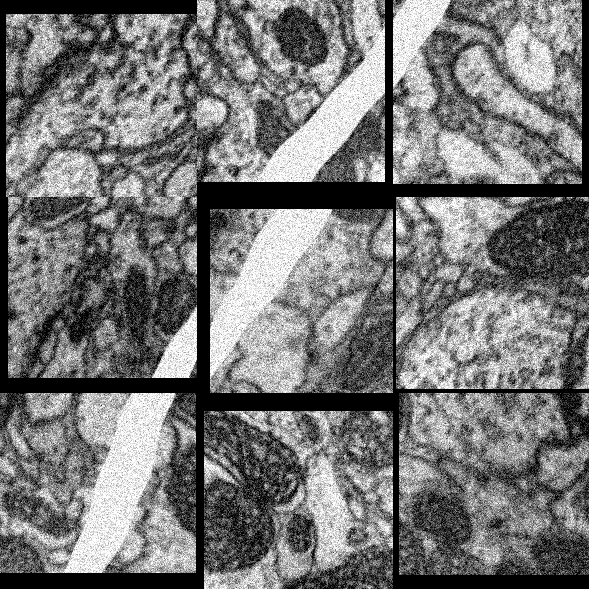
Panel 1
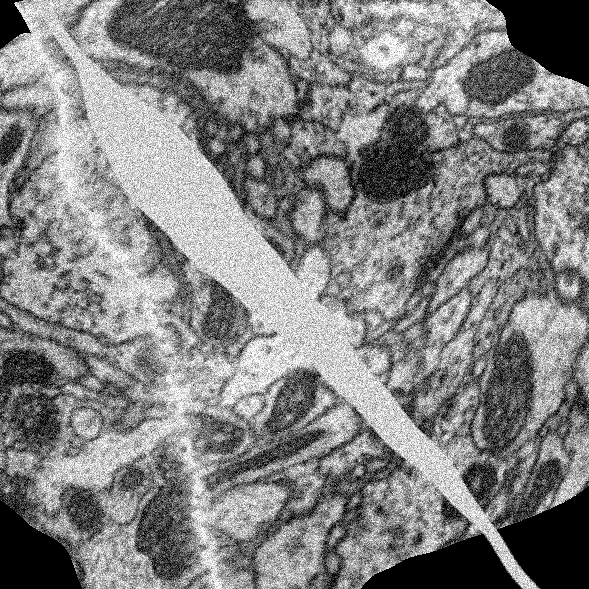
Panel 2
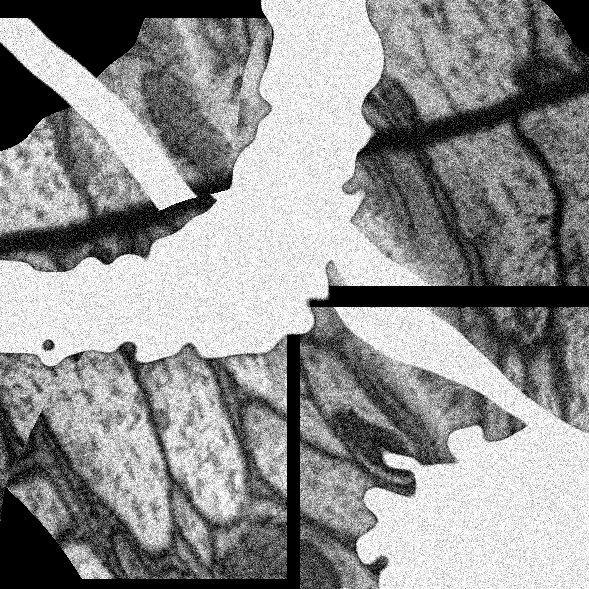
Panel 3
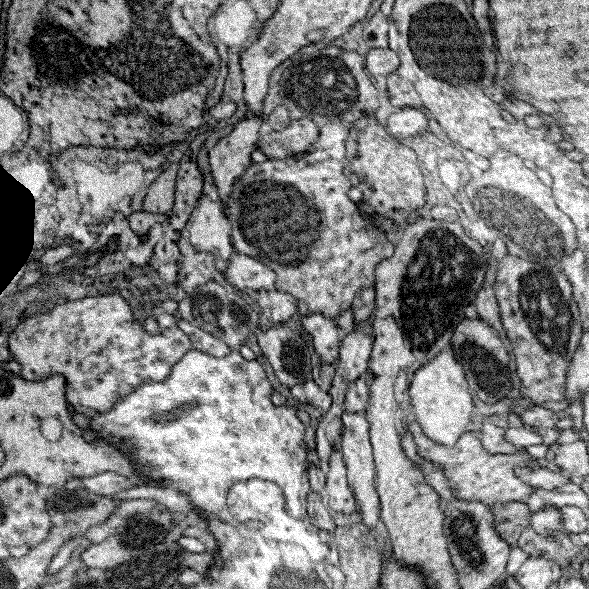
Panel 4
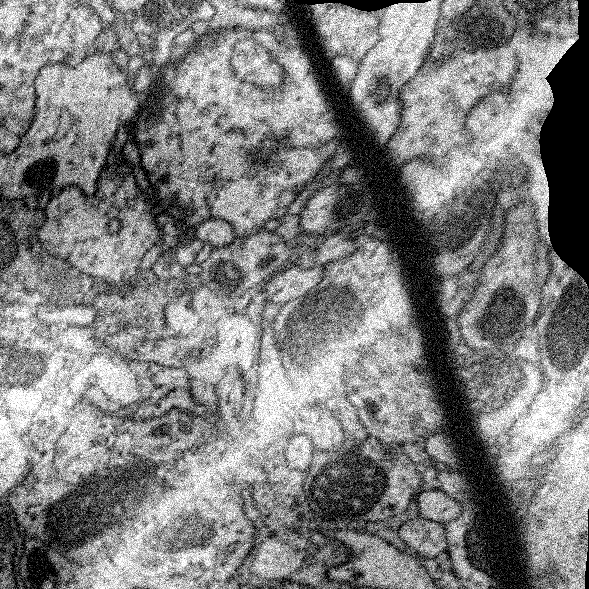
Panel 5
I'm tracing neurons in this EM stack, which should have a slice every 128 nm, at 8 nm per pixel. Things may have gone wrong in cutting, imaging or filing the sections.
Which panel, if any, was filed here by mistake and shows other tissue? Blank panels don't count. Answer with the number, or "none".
3

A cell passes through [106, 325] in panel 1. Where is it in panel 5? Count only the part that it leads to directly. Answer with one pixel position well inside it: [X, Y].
[486, 118]

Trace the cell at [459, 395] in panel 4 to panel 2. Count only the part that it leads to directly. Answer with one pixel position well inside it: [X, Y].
[246, 509]

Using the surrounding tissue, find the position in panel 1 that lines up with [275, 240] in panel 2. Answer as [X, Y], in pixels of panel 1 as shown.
[382, 333]

